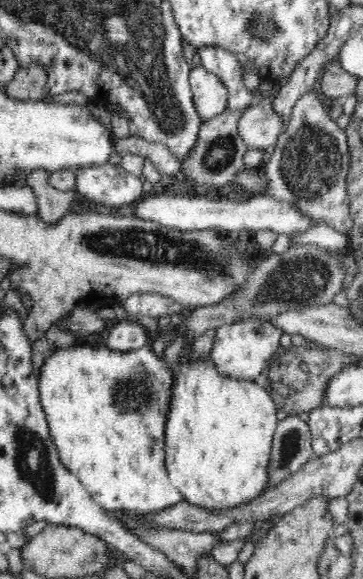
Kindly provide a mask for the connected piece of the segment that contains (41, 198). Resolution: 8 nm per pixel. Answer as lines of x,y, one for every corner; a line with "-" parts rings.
34,170
26,176
26,180
35,194
40,219
46,223
55,223
70,210
77,188
74,185
72,190
58,190
49,184
49,174
47,170

